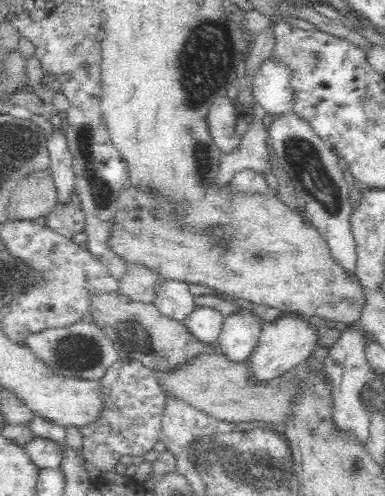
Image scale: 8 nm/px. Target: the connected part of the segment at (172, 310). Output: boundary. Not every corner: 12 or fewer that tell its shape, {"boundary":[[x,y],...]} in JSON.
{"boundary":[[188,282],[164,283],[152,305],[183,325],[197,309]]}

